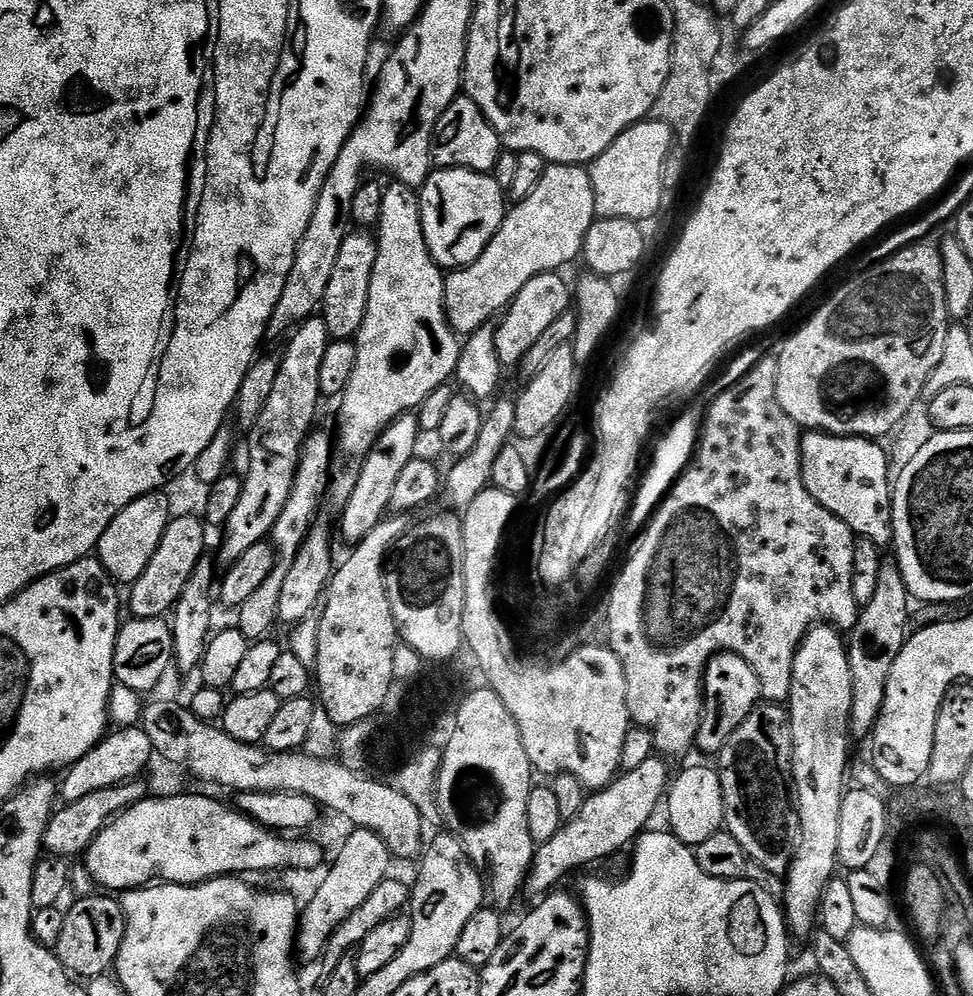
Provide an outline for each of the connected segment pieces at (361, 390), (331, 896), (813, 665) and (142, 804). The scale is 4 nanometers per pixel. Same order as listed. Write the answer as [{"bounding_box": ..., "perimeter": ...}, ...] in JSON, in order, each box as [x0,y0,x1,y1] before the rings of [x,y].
[{"bounding_box":[327,183,461,510],"perimeter":[[[389,183],[384,189],[382,214],[376,236],[378,262],[374,262],[374,274],[370,274],[370,302],[366,302],[366,318],[360,327],[360,333],[354,337],[358,350],[358,362],[354,365],[354,374],[346,385],[346,390],[338,397],[340,421],[335,432],[335,447],[339,459],[333,463],[328,473],[327,507],[343,510],[358,486],[362,461],[368,457],[380,435],[400,416],[415,413],[420,406],[434,394],[439,387],[447,385],[456,375],[461,341],[453,332],[446,306],[444,305],[444,277],[440,265],[434,262],[422,234],[422,210],[420,193],[409,184]]]},{"bounding_box":[296,828,394,961],"perimeter":[[[357,828],[346,843],[343,853],[330,864],[327,881],[319,888],[319,893],[308,906],[302,909],[300,922],[296,929],[296,952],[308,960],[319,961],[324,955],[326,946],[346,918],[378,887],[378,882],[389,879],[388,867],[394,863],[394,857],[388,851],[384,839],[376,832],[366,828]]]},{"bounding_box":[782,624,852,938],"perimeter":[[[818,624],[801,639],[792,663],[786,711],[790,725],[790,784],[800,819],[800,837],[783,881],[782,911],[791,935],[808,938],[818,924],[822,890],[837,875],[838,818],[842,818],[844,775],[848,772],[852,675],[845,637],[833,625]]]},{"bounding_box":[86,795,325,894],"perimeter":[[[188,795],[139,800],[137,804],[121,812],[111,824],[107,824],[98,838],[94,838],[86,853],[86,867],[93,881],[99,887],[100,884],[104,887],[101,889],[123,894],[134,888],[151,885],[155,880],[169,884],[194,885],[217,876],[248,874],[244,872],[272,874],[277,870],[294,867],[310,870],[311,867],[325,863],[323,850],[312,838],[289,838],[287,835],[277,834],[273,829],[263,828],[257,820],[245,816],[231,803],[223,804],[212,796]]]}]

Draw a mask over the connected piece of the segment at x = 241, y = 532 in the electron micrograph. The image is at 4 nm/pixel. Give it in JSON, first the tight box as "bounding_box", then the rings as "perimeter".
{"bounding_box":[219,318,332,566],"perimeter":[[[322,318],[305,320],[287,337],[288,349],[279,357],[278,378],[274,390],[267,399],[262,414],[258,415],[248,440],[248,476],[243,477],[241,498],[222,527],[225,540],[220,548],[219,563],[231,566],[250,550],[250,546],[263,544],[272,535],[274,522],[282,514],[282,506],[290,496],[290,490],[296,481],[296,470],[304,443],[314,431],[312,424],[316,420],[316,411],[320,408],[322,397],[318,378],[322,371],[322,358],[326,355],[326,346],[332,343],[326,322]]]}

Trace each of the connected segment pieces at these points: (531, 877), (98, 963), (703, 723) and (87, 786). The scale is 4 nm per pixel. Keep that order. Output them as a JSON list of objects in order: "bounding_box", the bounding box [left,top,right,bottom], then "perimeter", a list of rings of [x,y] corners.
[{"bounding_box":[526,754,670,898],"perimeter":[[[654,754],[642,762],[642,766],[637,766],[629,772],[621,771],[612,783],[605,788],[593,791],[587,797],[584,805],[578,811],[573,820],[566,820],[564,825],[550,838],[550,842],[539,845],[532,859],[532,864],[528,868],[528,878],[526,881],[526,892],[535,898],[543,897],[557,887],[559,880],[564,880],[579,864],[592,864],[595,860],[604,860],[607,856],[612,856],[615,852],[620,852],[624,847],[631,845],[649,827],[652,815],[656,812],[656,807],[661,807],[666,793],[670,787],[670,775],[668,776],[669,761],[663,755]]]},{"bounding_box":[54,894,126,978],"perimeter":[[[93,894],[79,897],[75,901],[77,904],[72,909],[69,907],[64,914],[62,934],[54,951],[62,962],[65,972],[76,978],[103,977],[107,973],[104,971],[107,968],[109,971],[115,965],[116,956],[120,953],[124,941],[126,917],[119,899],[108,894],[100,895],[104,896]]]},{"bounding_box":[695,652,761,754],"perimeter":[[[717,652],[704,670],[702,692],[706,699],[702,704],[695,747],[704,752],[719,754],[722,746],[726,746],[730,734],[734,734],[734,730],[738,730],[738,726],[752,713],[752,709],[761,703],[760,679],[752,665],[737,652]]]},{"bounding_box":[58,726,152,804],"perimeter":[[[140,726],[109,731],[90,754],[78,758],[78,762],[63,773],[64,781],[61,779],[58,784],[59,799],[64,804],[73,804],[78,798],[86,798],[86,794],[94,794],[94,790],[106,790],[143,777],[148,771],[152,752],[150,738]]]}]

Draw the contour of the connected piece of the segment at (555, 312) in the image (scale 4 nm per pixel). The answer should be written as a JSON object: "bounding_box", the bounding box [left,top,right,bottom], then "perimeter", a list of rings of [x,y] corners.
{"bounding_box":[495,272,574,366],"perimeter":[[[547,272],[538,274],[538,278],[530,278],[530,282],[518,290],[508,305],[502,319],[495,325],[497,354],[504,366],[519,366],[530,346],[534,346],[534,342],[538,342],[538,338],[542,338],[542,334],[546,334],[546,330],[550,330],[550,326],[554,326],[554,322],[558,322],[558,318],[569,311],[574,296],[570,284],[568,288],[562,277],[560,272]]]}

